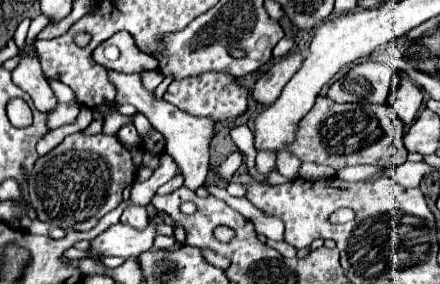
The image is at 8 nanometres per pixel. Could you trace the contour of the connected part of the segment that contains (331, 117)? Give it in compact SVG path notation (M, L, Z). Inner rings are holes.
M318 95L314 107L298 121L296 137L288 145L288 151L300 161L312 161L330 165L340 171L350 165L380 165L394 167L406 161L406 147L402 143L404 125L394 115L394 109L386 105L360 105L360 103L334 103L326 95Z

